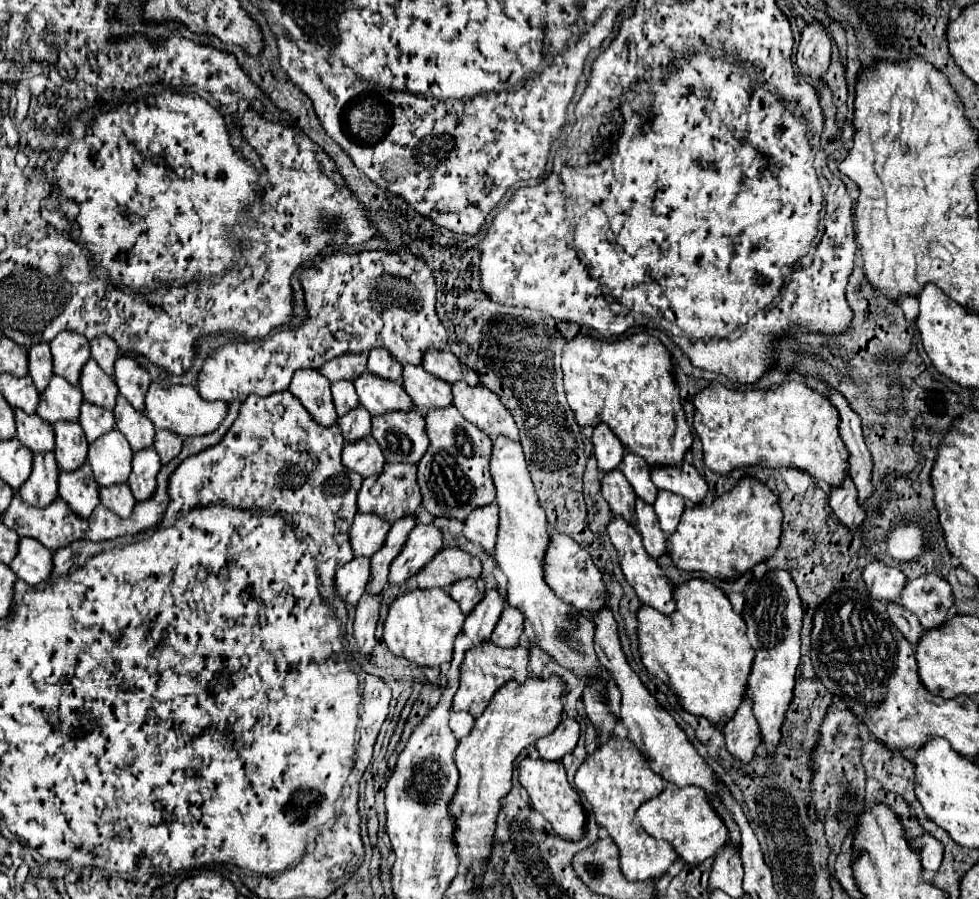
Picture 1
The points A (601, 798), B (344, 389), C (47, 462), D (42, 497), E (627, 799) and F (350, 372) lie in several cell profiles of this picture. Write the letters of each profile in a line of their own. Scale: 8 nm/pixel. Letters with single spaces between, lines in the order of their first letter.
A E
B
C D
F

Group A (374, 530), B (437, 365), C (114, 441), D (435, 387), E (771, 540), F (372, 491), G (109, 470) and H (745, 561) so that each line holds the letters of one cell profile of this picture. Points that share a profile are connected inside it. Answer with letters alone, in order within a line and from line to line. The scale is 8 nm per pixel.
A
B
C G
D
E H
F

